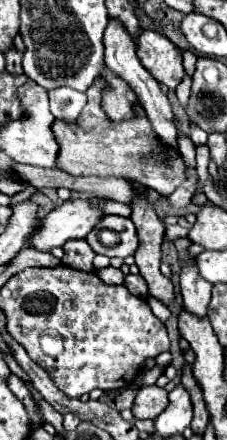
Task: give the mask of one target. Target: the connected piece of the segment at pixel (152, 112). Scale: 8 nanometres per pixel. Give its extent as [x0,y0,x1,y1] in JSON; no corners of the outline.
[105,19,177,149]

